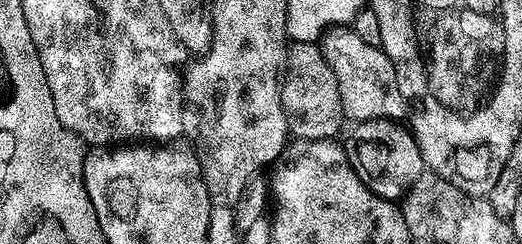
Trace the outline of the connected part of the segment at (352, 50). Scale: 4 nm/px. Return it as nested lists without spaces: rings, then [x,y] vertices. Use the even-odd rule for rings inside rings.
[[[331,26],[319,39],[319,45],[331,72],[335,72],[335,84],[339,86],[341,113],[350,123],[366,122],[376,118],[401,120],[406,117],[407,103],[399,92],[395,80],[395,68],[380,46],[372,46],[360,39],[349,26]]]

